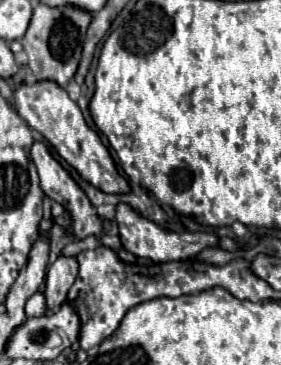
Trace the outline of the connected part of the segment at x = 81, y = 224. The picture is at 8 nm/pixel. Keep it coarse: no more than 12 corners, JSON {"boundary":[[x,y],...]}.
{"boundary":[[33,142],[43,192],[71,212],[79,238],[101,234],[101,218],[43,142]]}

